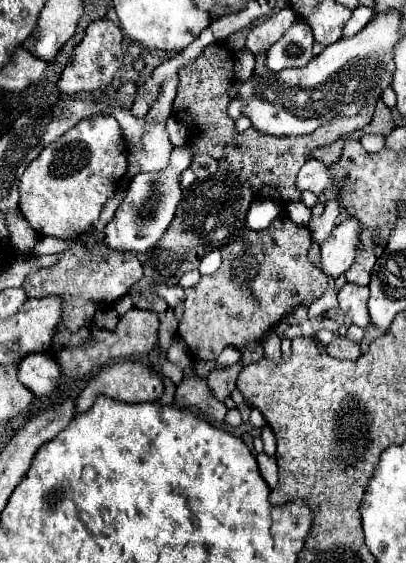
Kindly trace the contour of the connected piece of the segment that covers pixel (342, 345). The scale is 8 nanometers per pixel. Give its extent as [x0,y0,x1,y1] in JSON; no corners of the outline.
[326,337,360,361]

